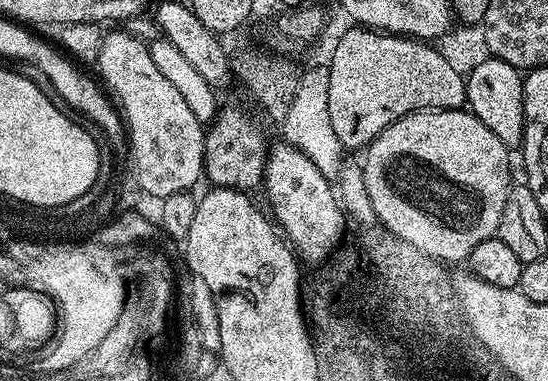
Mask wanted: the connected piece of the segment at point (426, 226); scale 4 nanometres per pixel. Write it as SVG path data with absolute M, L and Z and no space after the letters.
M469 109L418 110L414 114L404 116L388 128L384 128L384 132L377 134L369 146L365 147L365 154L366 159L361 159L360 165L364 176L364 188L368 188L368 200L372 200L375 219L379 223L382 221L389 233L401 238L401 240L406 240L408 244L412 244L428 257L437 259L442 264L449 264L448 262L465 263L470 257L472 248L476 248L476 244L497 235L500 215L504 213L504 200L508 200L508 192L512 185L512 179L510 179L511 151L504 144L500 144L497 136L477 116L470 113Z

